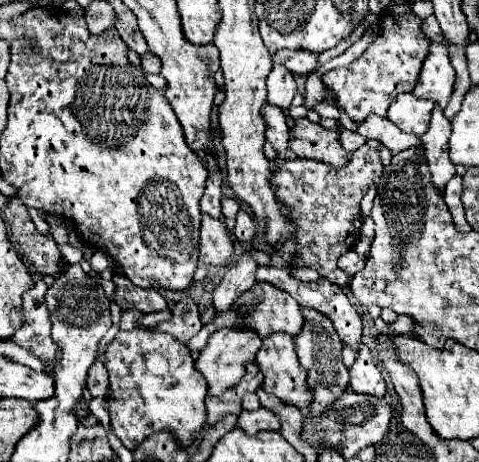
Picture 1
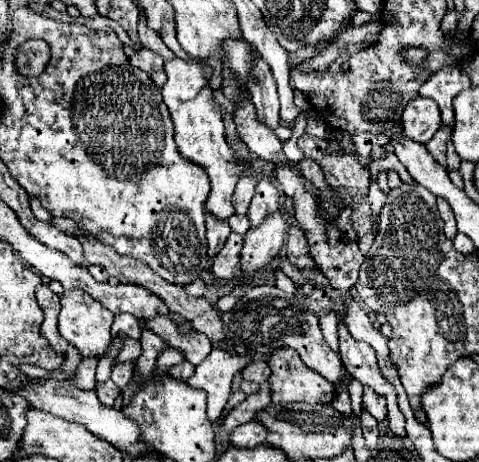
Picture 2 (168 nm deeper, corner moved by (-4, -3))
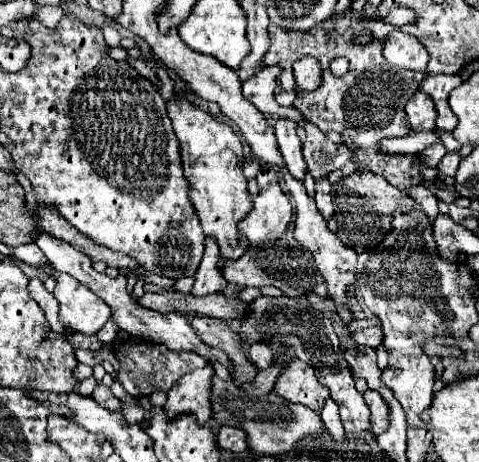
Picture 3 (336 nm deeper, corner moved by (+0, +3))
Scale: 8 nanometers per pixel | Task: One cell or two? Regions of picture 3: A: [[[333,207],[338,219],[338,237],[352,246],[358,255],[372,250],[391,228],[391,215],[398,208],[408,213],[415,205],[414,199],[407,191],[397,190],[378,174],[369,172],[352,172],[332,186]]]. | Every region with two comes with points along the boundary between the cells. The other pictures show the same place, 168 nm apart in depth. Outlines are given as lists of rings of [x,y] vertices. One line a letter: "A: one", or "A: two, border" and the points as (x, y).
A: one

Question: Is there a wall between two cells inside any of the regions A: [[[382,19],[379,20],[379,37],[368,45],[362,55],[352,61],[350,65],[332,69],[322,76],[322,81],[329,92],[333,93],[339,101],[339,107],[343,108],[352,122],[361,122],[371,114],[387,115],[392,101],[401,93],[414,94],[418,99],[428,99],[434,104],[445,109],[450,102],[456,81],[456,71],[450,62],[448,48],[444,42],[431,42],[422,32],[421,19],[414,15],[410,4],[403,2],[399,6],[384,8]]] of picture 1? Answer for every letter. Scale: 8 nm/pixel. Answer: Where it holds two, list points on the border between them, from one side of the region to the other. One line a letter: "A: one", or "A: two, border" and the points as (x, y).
A: two, border (431, 42), (420, 65), (420, 70), (411, 92)

